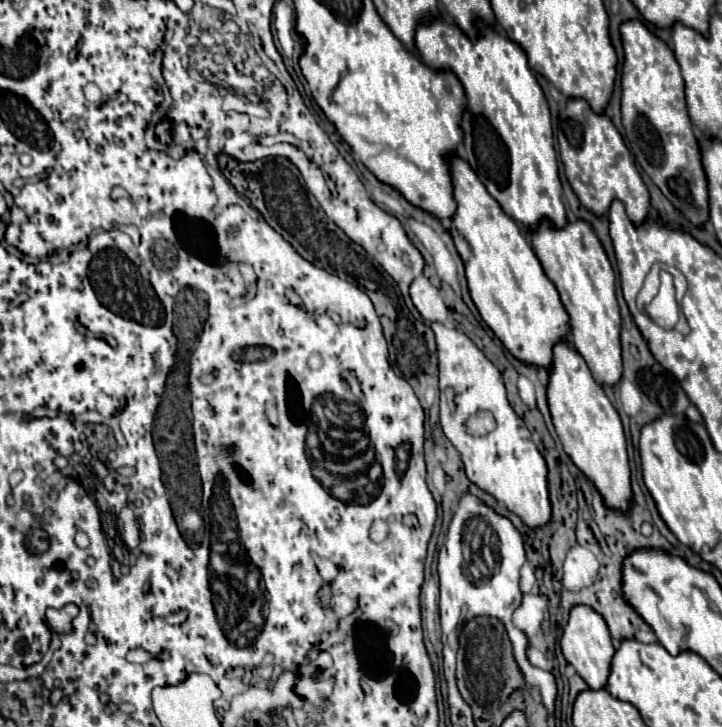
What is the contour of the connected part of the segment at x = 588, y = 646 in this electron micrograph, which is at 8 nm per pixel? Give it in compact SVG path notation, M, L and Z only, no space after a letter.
M573 607L571 609L571 617L569 623L565 627L563 639L561 639L561 651L565 655L565 659L575 667L575 671L583 677L583 681L589 685L589 689L603 689L607 685L607 677L609 677L609 661L613 659L613 641L609 635L609 629L605 625L605 619L585 607Z

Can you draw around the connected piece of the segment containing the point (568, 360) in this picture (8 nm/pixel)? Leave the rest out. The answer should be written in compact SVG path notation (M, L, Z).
M557 343L553 349L553 369L549 373L547 399L565 453L601 493L605 507L621 509L625 513L625 509L631 505L633 493L623 425L605 391L593 379L585 359L569 343Z

